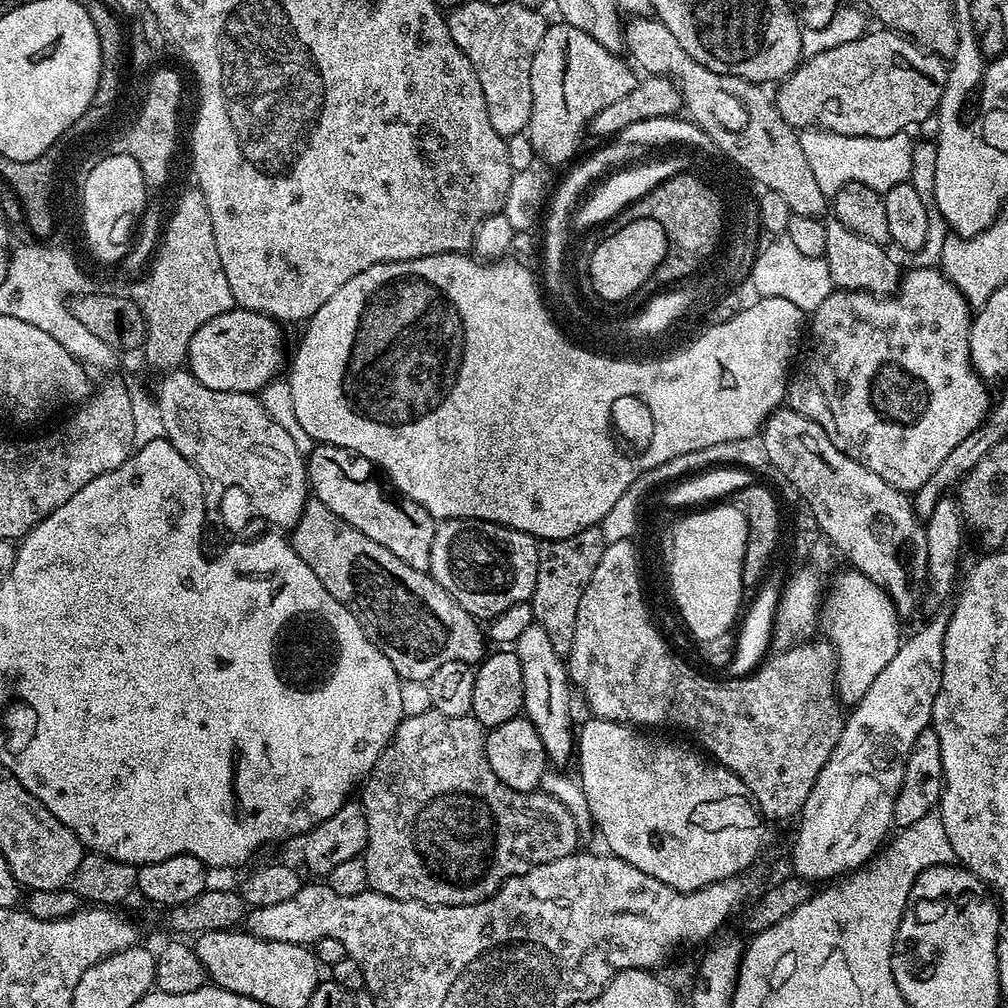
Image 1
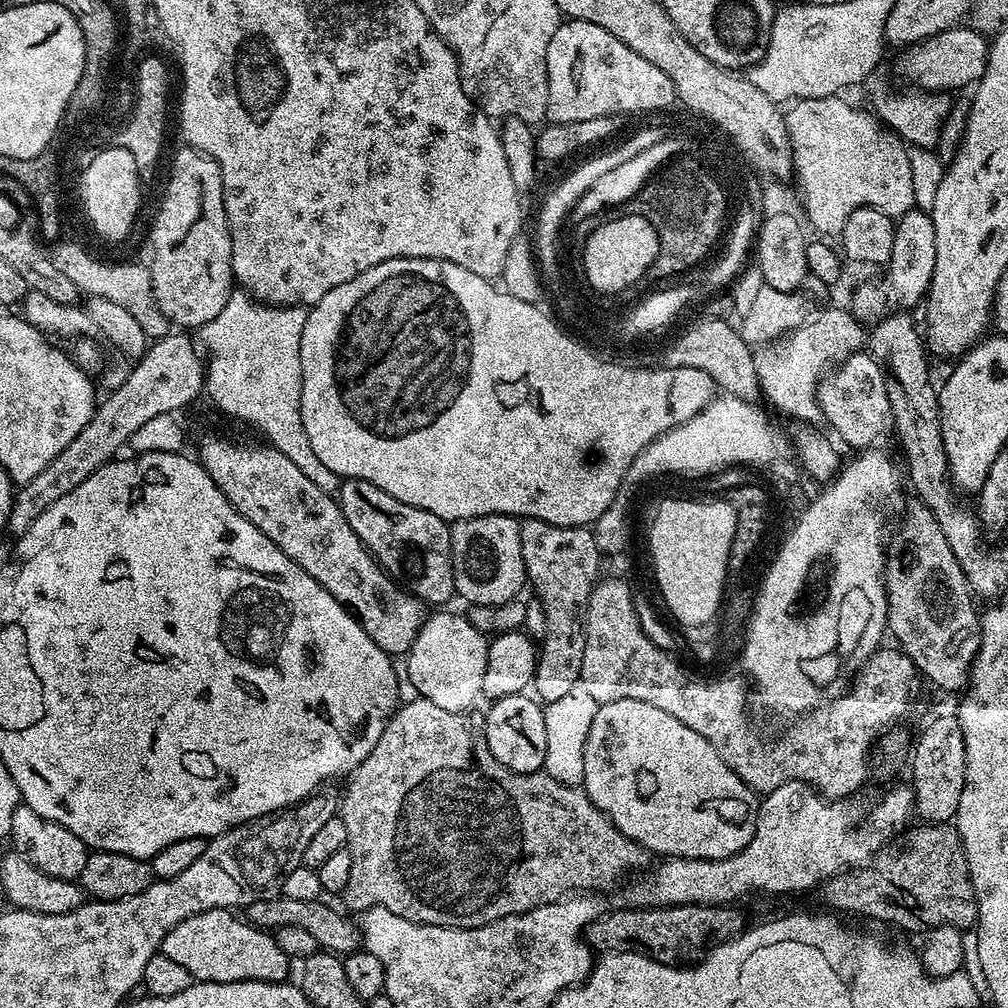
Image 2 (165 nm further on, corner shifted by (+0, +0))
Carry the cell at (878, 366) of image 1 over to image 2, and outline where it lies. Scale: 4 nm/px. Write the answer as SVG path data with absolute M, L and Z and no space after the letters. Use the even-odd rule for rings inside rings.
M857 350L839 361L838 367L829 371L816 385L816 402L820 405L821 417L825 421L828 419L827 427L837 437L840 435L850 447L856 448L852 450L871 449L879 445L876 443L887 432L889 434L893 431L888 382L889 377L880 363L872 359L867 351Z

